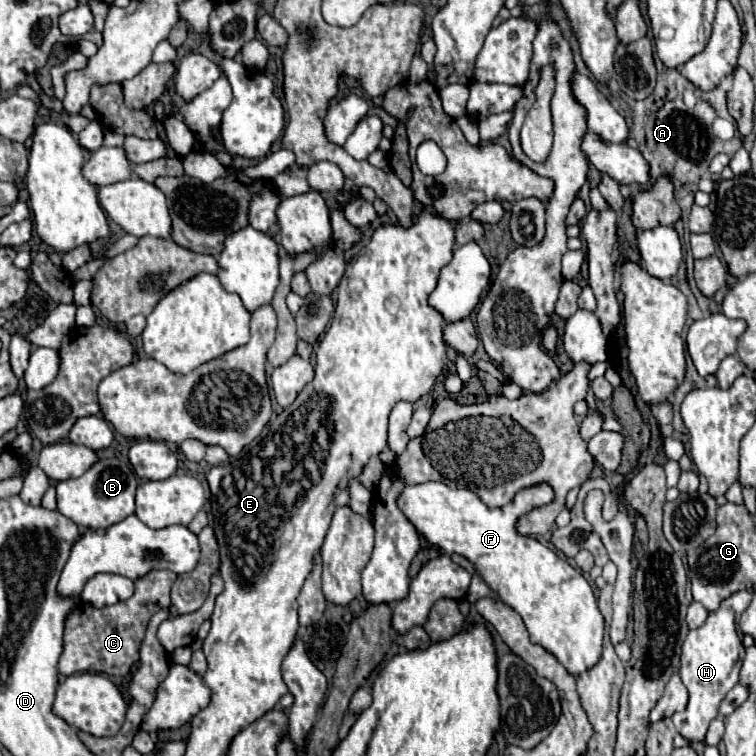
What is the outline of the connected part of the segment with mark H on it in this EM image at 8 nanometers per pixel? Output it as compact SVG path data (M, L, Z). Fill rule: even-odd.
M738 591L730 599L724 599L720 609L710 613L706 623L698 631L690 631L682 645L682 661L680 661L680 677L688 689L688 707L682 713L674 713L672 721L676 731L690 743L704 743L708 725L714 717L718 717L718 707L726 693L738 683L738 673L742 667L742 639L738 635L736 621L742 611L750 605L752 593Z

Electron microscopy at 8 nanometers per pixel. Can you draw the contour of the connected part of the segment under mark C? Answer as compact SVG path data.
M154 569L134 581L136 591L126 601L102 609L96 609L90 603L80 601L66 619L64 651L58 661L58 671L62 675L72 675L80 671L104 673L112 677L128 675L130 667L138 661L138 651L150 617L162 607L170 607L170 589L176 577L178 575L174 571Z

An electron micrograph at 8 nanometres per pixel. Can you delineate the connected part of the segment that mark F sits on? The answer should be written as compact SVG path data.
M430 481L422 485L406 485L402 493L398 495L396 503L398 503L398 509L404 513L404 517L414 525L418 535L422 535L430 545L440 547L444 553L464 555L470 563L474 563L480 577L500 597L500 601L512 607L522 617L530 633L530 641L544 647L566 667L570 675L578 677L580 673L592 669L602 657L604 617L598 611L592 587L582 577L582 573L574 569L570 563L566 563L564 559L560 559L556 551L516 531L518 517L522 517L526 511L532 511L534 507L550 503L552 499L554 499L552 487L546 487L546 483L542 483L538 487L522 489L508 505L500 509L488 509L470 489L452 489L452 487L446 487L444 483Z

